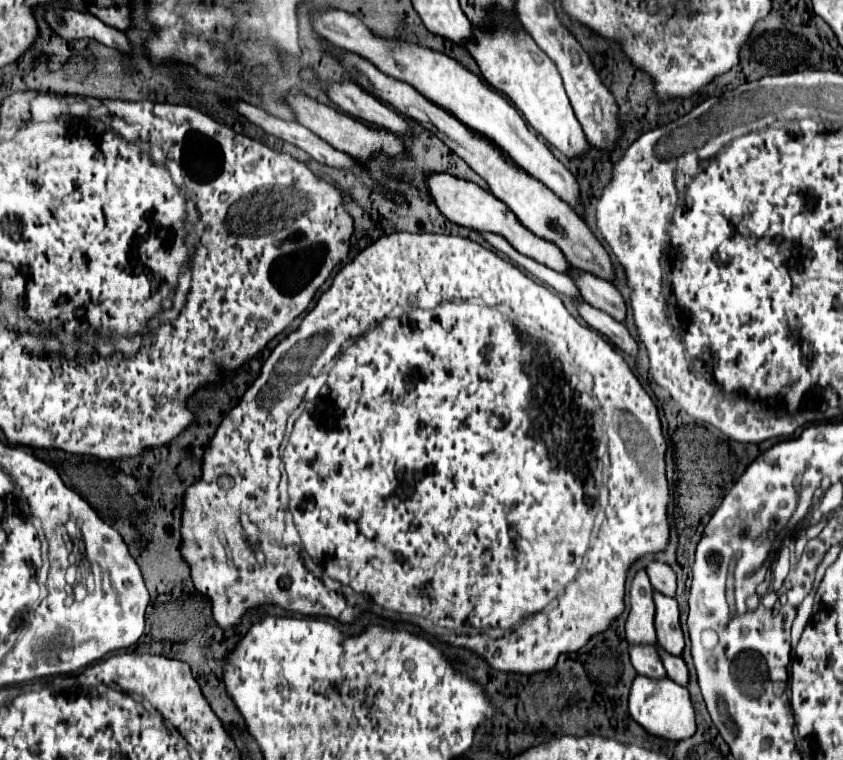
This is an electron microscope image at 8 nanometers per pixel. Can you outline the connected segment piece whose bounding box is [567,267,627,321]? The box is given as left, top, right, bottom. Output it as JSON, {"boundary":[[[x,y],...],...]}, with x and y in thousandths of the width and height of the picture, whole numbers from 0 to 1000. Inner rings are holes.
{"boundary":[[[675,351],[673,362],[680,367],[689,391],[696,399],[701,399],[703,404],[711,404],[713,409],[720,409],[732,422],[741,422],[741,412],[744,412],[741,396],[722,370],[711,367],[699,357],[687,357],[684,351]]]}

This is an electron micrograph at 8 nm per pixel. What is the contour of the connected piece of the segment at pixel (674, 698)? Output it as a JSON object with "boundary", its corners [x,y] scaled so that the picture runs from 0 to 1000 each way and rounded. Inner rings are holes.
{"boundary":[[[756,888],[749,901],[746,912],[746,938],[749,943],[765,957],[772,967],[789,970],[789,972],[815,972],[824,964],[824,938],[817,920],[817,912],[810,901],[801,899],[796,891],[772,893],[765,888]]]}

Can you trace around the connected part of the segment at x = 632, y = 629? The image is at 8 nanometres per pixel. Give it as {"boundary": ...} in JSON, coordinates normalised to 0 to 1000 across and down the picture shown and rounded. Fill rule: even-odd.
{"boundary":[[[758,749],[751,759],[749,778],[746,778],[746,809],[741,817],[741,833],[746,846],[767,846],[777,849],[777,825],[775,825],[775,809],[777,809],[777,796],[775,796],[775,772],[770,767],[770,759],[763,749]]]}

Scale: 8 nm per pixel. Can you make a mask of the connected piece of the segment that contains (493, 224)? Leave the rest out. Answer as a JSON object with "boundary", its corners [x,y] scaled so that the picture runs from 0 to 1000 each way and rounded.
{"boundary":[[[507,228],[507,236],[504,236],[504,243],[509,249],[509,257],[514,262],[514,267],[521,272],[521,278],[540,296],[547,296],[547,299],[554,299],[559,304],[566,304],[566,307],[590,307],[590,309],[597,309],[616,333],[658,354],[658,357],[665,357],[670,359],[673,357],[673,341],[668,338],[665,328],[661,328],[656,320],[632,309],[628,301],[623,301],[613,288],[611,283],[604,278],[604,272],[592,264],[585,254],[571,249],[568,243],[563,241],[556,241],[556,238],[549,238],[549,236],[542,236],[533,228]]]}

